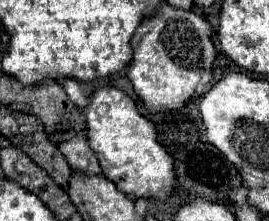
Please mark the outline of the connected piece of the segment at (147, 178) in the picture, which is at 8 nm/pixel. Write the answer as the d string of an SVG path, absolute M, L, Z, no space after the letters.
M98 87L82 109L88 127L88 143L102 173L126 195L166 199L172 193L174 169L172 157L156 139L154 123L138 113L136 103L116 87Z

